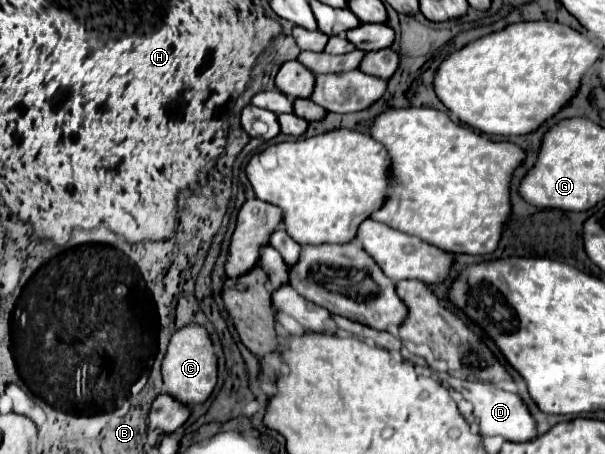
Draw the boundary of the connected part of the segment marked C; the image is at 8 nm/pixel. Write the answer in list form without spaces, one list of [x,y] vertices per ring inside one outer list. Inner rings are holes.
[[[188,324],[172,336],[162,364],[162,374],[164,374],[164,392],[172,394],[174,398],[178,398],[188,406],[200,404],[212,394],[218,382],[218,356],[214,352],[214,344],[206,328],[202,328],[200,324]]]

